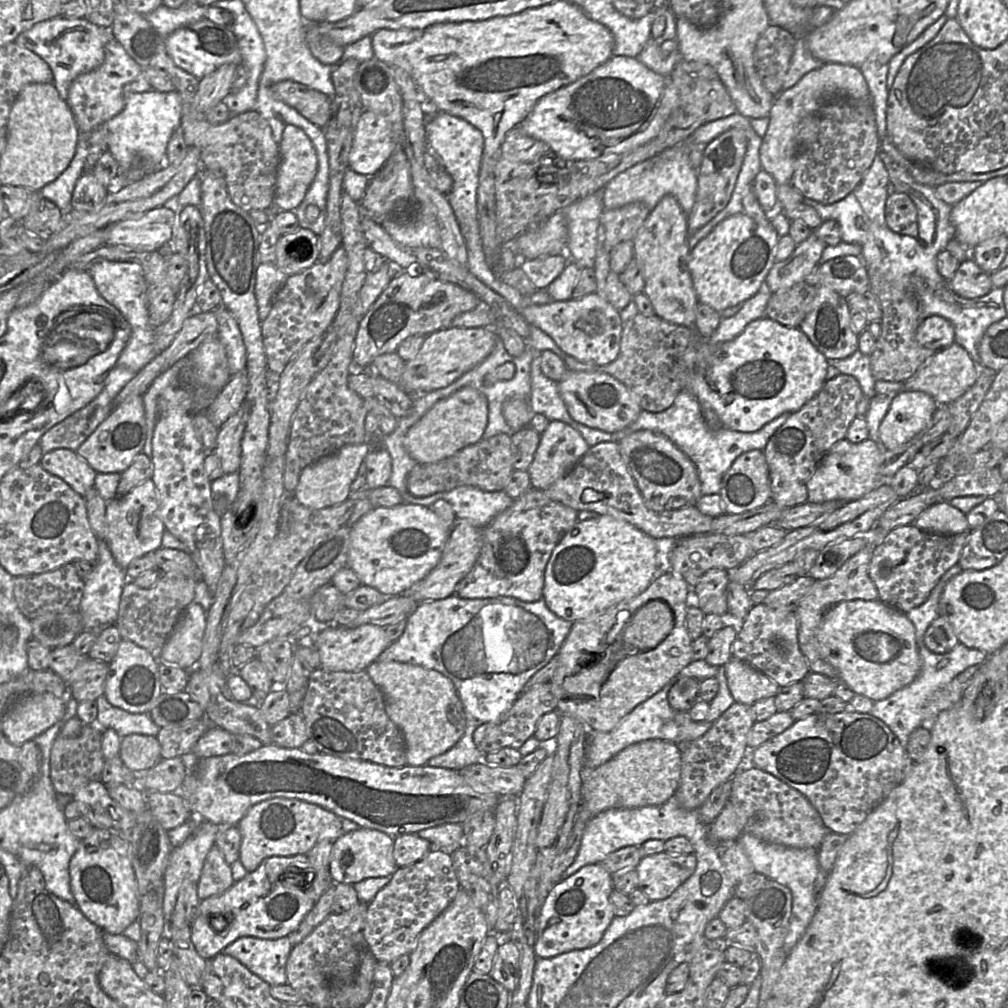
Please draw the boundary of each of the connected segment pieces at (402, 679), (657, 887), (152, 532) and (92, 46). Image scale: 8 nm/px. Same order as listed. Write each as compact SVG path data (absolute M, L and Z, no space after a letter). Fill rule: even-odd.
M375 661L366 672L381 690L385 699L385 710L391 721L401 731L406 744L406 759L409 766L424 766L438 755L451 749L464 735L466 715L463 704L453 682L436 670L401 662Z
M667 852L644 857L638 864L638 888L650 902L672 895L696 869L696 857Z
M147 479L123 496L116 496L106 504L106 542L116 561L126 569L130 562L161 547L165 526L159 518L158 494L155 484Z
M58 16L34 24L15 40L17 45L41 57L51 68L53 84L60 97L67 101L71 83L81 74L98 68L104 61L104 47L113 38L111 29L97 26L86 18L65 18Z

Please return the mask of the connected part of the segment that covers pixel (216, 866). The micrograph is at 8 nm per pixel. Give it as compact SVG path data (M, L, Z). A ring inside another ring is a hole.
M217 845L208 852L198 882L200 900L221 894L234 884L231 865L223 856Z

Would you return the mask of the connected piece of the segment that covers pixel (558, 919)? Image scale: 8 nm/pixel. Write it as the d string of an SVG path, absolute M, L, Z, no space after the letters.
M601 863L582 867L575 874L560 880L550 891L542 905L538 918L538 935L534 946L538 958L552 958L573 950L590 948L602 939L605 931L615 918L610 895L615 889L614 877Z

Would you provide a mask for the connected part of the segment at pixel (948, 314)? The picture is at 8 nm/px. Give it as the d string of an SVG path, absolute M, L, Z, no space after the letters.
M880 145L877 154L884 163L894 192L907 194L917 208L917 236L901 235L892 231L887 225L880 226L872 222L853 193L829 205L821 204L810 198L804 198L803 204L813 207L822 222L826 220L838 222L841 240L845 243L857 243L862 247L861 257L866 268L872 263L883 263L895 280L906 287L913 288L923 302L923 319L936 315L950 321L955 330L955 343L968 352L978 376L978 371L982 367L978 354L979 343L985 331L992 324L1007 316L1003 298L1004 288L993 288L988 294L975 299L962 298L950 289L948 281L937 270L936 259L955 235L955 229L950 220L953 205L939 199L933 187L915 182L906 169L897 165L887 153L880 149Z

